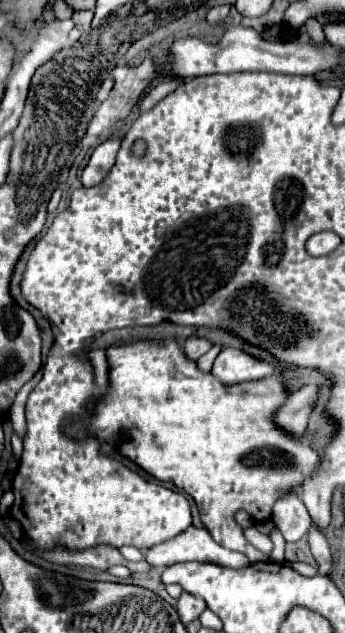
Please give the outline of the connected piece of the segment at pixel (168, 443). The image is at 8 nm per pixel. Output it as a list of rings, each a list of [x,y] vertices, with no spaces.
[[[159,338],[159,340],[141,340],[141,342],[133,342],[133,344],[127,344],[127,346],[117,346],[117,348],[109,348],[107,350],[107,358],[109,358],[109,378],[111,378],[111,384],[109,384],[109,392],[105,394],[105,398],[101,400],[101,404],[97,406],[97,414],[89,420],[71,420],[67,424],[67,434],[69,436],[75,436],[75,438],[83,438],[83,436],[89,436],[91,430],[101,438],[101,440],[107,440],[111,442],[123,456],[127,456],[129,460],[133,460],[135,464],[139,464],[147,474],[155,476],[157,480],[163,480],[163,482],[171,482],[175,484],[179,490],[187,492],[193,496],[193,500],[197,502],[197,508],[199,508],[199,514],[201,514],[201,522],[203,526],[209,530],[209,534],[213,536],[215,542],[219,542],[221,546],[225,548],[231,548],[231,550],[237,550],[237,552],[243,552],[249,562],[261,562],[261,560],[267,560],[267,556],[257,550],[255,546],[247,544],[245,536],[241,534],[243,530],[239,528],[239,524],[235,522],[235,514],[239,510],[245,510],[249,512],[257,522],[263,522],[271,516],[271,508],[273,504],[283,498],[285,494],[289,494],[289,490],[299,490],[305,482],[305,478],[309,478],[313,474],[313,470],[319,468],[319,454],[317,450],[313,448],[313,440],[311,436],[303,434],[301,438],[293,438],[291,434],[287,434],[281,426],[277,426],[277,422],[273,422],[273,414],[285,404],[285,400],[289,398],[289,390],[287,386],[283,384],[283,368],[287,366],[285,362],[279,362],[279,366],[273,370],[271,376],[267,378],[261,378],[261,380],[253,380],[253,382],[241,382],[241,384],[231,384],[231,386],[223,386],[213,374],[207,374],[207,372],[201,372],[197,368],[197,362],[195,360],[189,360],[183,352],[183,348],[177,344],[175,338]]]

